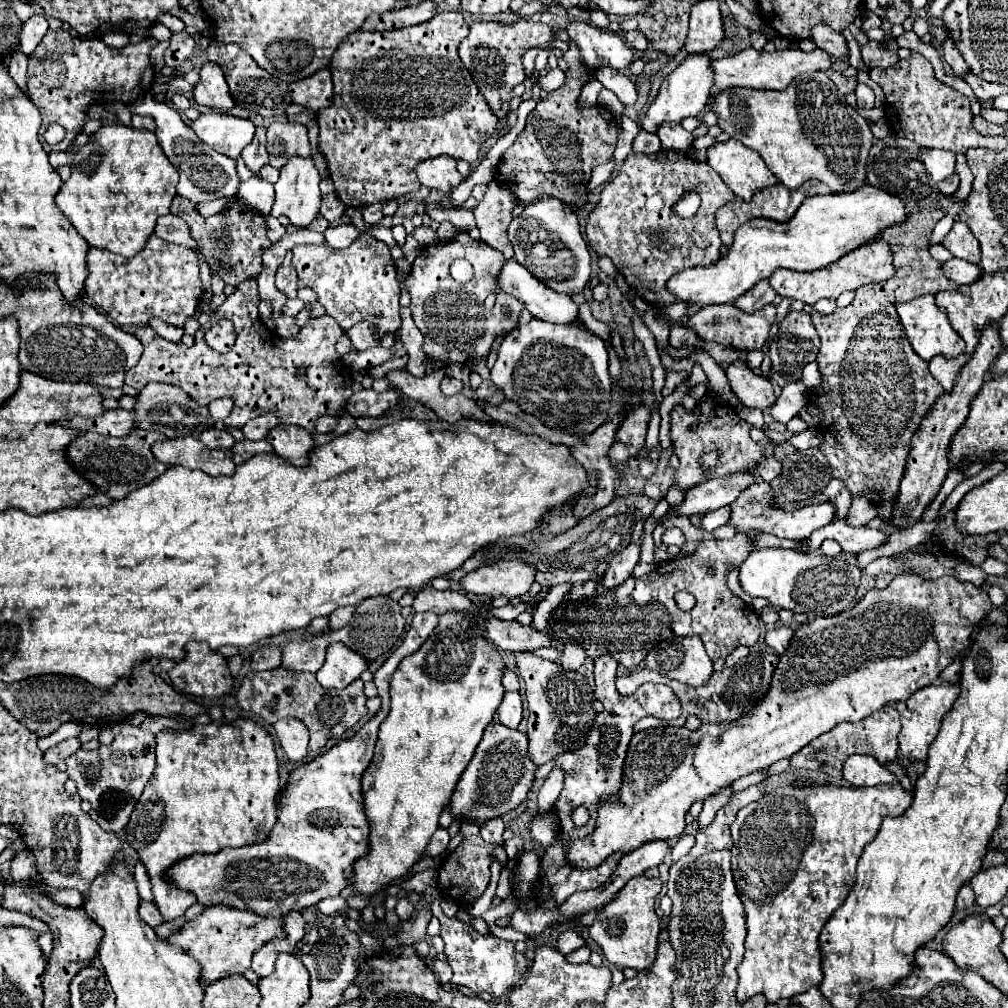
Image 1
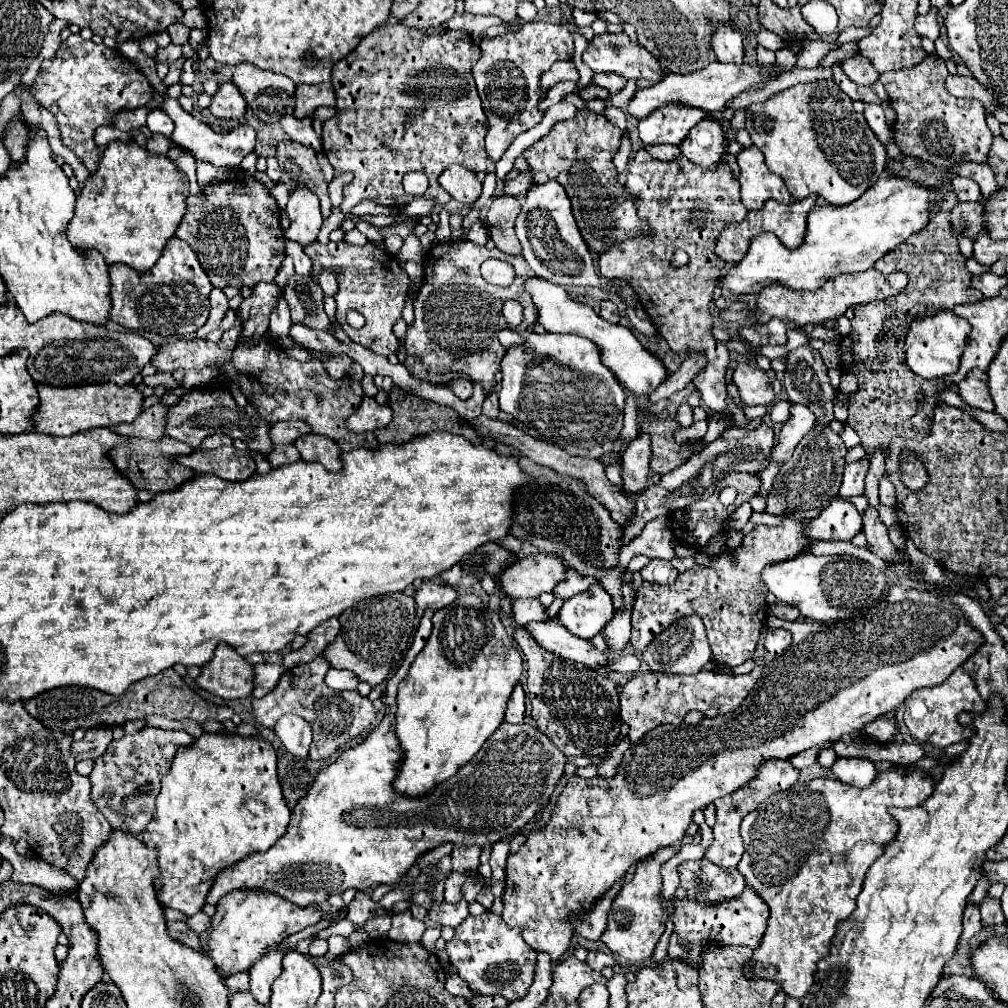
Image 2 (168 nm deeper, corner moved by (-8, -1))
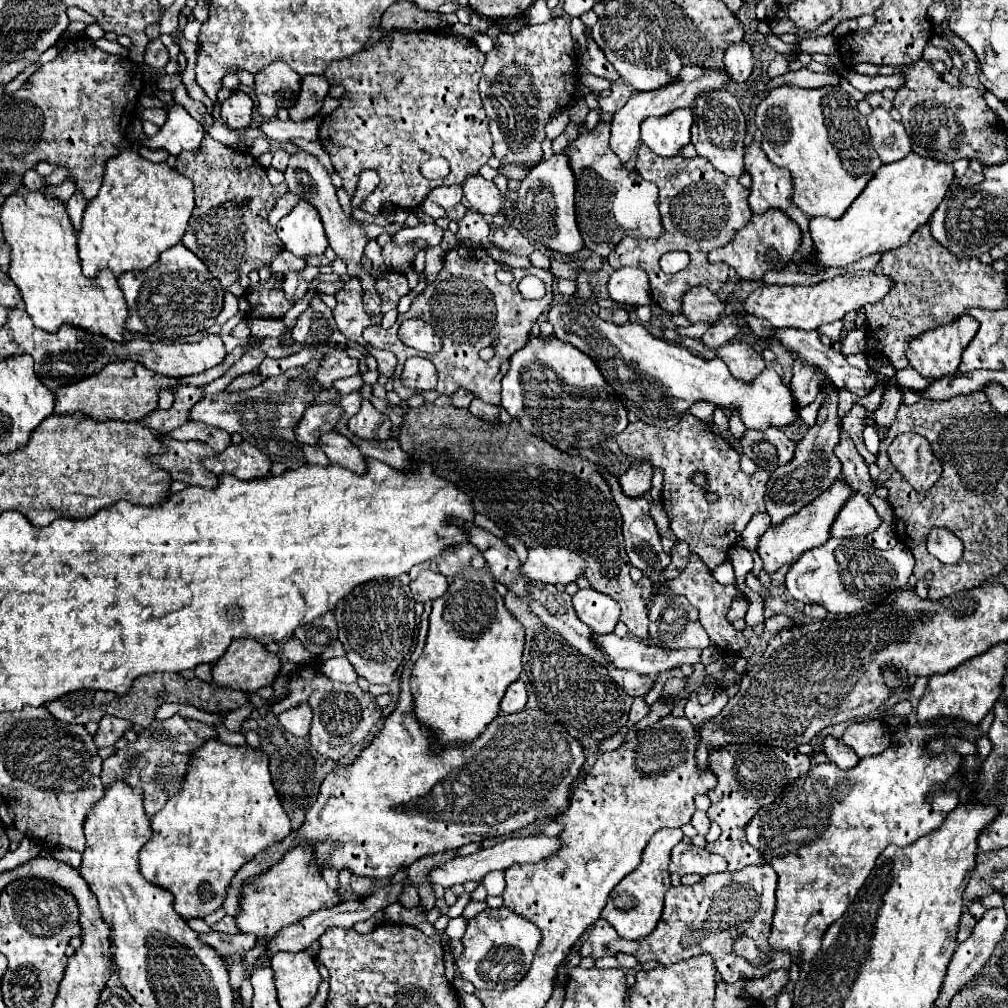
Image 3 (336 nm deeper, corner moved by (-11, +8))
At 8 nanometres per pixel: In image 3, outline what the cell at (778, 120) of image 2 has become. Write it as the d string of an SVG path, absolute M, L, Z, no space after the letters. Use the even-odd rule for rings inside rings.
M780 86L774 88L756 108L756 126L762 130L762 150L772 164L790 170L792 174L792 200L808 216L828 216L840 218L848 206L858 198L858 194L872 180L876 170L882 166L880 156L876 154L870 132L866 126L866 116L860 114L858 102L840 86L822 86L822 88L798 88L798 86Z

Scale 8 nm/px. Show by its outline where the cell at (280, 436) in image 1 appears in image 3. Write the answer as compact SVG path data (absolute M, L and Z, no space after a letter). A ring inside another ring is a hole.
M332 430L332 432L322 434L320 442L318 442L318 448L328 456L330 462L336 462L336 464L340 464L340 466L344 466L344 468L348 468L348 470L352 470L356 474L364 474L364 470L366 470L364 456L340 432Z

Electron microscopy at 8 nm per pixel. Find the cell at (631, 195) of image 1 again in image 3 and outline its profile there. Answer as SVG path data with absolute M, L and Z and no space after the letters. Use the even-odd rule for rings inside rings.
M640 144L638 148L636 172L658 186L662 202L660 214L666 232L658 240L642 240L630 236L622 238L620 244L614 248L614 252L608 256L608 264L612 268L624 268L624 266L642 268L650 278L652 300L662 310L666 310L666 314L680 314L682 296L690 286L704 284L708 290L716 292L728 280L730 266L724 262L716 264L708 262L708 252L728 244L734 238L734 234L750 220L752 210L748 208L748 188L744 188L736 178L718 172L702 156L664 158L654 154L646 144ZM670 250L690 252L690 266L678 274L662 272L660 258Z

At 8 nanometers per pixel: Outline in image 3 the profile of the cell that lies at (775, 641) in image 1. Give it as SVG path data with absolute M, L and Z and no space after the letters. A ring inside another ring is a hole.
M776 614L776 616L768 618L768 620L764 620L764 630L772 632L772 634L776 634L776 632L780 632L784 628L794 628L794 626L796 626L796 622L786 614Z

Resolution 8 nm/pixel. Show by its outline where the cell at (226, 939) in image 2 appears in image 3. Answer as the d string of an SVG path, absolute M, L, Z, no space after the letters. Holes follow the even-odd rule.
M294 848L280 862L276 862L270 870L262 872L248 880L242 888L240 910L236 916L236 926L244 934L254 934L258 940L270 942L280 934L282 928L300 922L308 914L320 908L332 908L340 902L336 890L330 890L320 876L312 850L310 848Z

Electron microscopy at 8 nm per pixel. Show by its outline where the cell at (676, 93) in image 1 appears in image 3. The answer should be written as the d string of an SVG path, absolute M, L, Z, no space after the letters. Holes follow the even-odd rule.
M678 108L658 118L642 122L642 142L660 156L676 156L682 146L690 142L690 126L694 114L690 108Z

